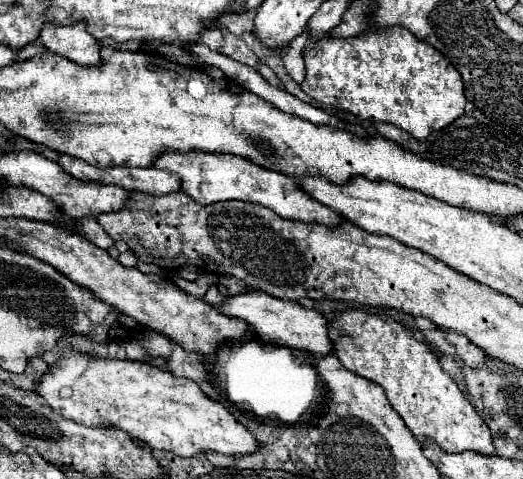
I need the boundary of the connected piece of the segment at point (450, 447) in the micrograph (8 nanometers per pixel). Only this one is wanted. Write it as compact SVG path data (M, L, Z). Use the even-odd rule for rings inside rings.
M363 311L337 313L329 323L329 335L335 343L335 355L343 367L359 377L365 377L383 387L389 403L401 415L415 439L431 439L439 443L445 453L475 451L493 455L495 445L489 427L463 397L455 381L441 369L437 355L423 341L417 341L413 331L393 321L387 315L373 315Z

